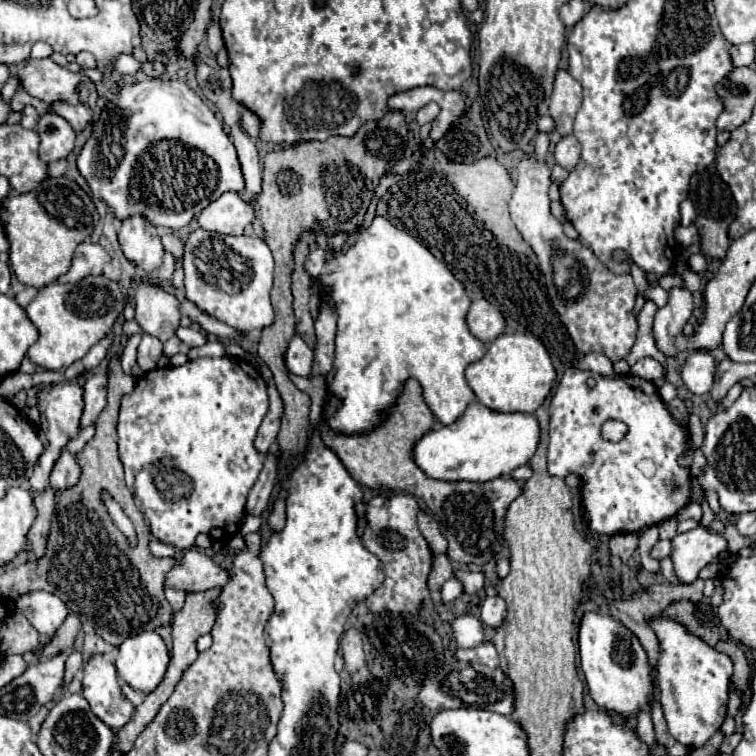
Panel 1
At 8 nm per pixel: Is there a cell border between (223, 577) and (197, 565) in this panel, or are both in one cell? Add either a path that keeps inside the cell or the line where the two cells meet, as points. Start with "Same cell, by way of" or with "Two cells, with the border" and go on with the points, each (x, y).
Same cell, by way of (219, 579)

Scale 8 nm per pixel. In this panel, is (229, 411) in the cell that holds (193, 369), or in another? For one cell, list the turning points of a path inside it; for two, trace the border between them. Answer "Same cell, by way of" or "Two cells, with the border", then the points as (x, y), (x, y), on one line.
Same cell, by way of (218, 398), (225, 402)

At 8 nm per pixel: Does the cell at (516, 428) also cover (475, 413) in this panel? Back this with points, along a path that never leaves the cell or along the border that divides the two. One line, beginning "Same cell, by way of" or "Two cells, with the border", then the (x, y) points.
Same cell, by way of (507, 434)

